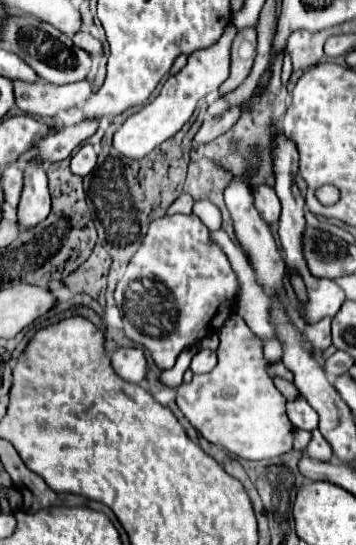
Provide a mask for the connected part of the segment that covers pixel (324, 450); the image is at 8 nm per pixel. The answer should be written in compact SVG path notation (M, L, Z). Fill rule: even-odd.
M312 429L310 433L312 433L312 439L306 447L306 453L316 461L330 461L330 457L332 457L330 443L326 443L326 439L322 439L322 433L318 429Z

